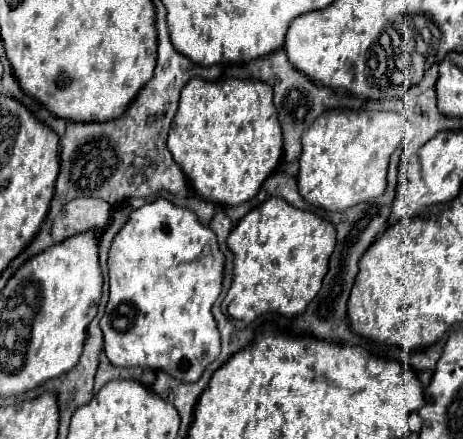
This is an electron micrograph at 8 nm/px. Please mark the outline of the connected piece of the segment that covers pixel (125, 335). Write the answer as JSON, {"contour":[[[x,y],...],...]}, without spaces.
{"contour":[[[156,199],[152,203],[146,203],[142,205],[140,209],[132,211],[128,223],[118,231],[118,235],[114,237],[112,245],[110,245],[110,251],[108,251],[108,273],[110,273],[110,299],[108,299],[108,305],[106,305],[106,311],[104,311],[104,317],[100,321],[100,329],[104,333],[104,353],[108,357],[108,361],[116,367],[148,367],[148,369],[154,369],[154,371],[166,371],[170,373],[174,379],[178,381],[198,381],[198,377],[202,377],[204,369],[218,359],[220,355],[220,333],[216,329],[216,321],[210,313],[214,301],[218,299],[220,291],[222,291],[222,253],[218,251],[218,245],[216,245],[216,235],[212,233],[210,227],[202,225],[196,217],[196,213],[192,213],[190,209],[184,209],[184,207],[176,207],[172,205],[170,201],[166,199]]]}

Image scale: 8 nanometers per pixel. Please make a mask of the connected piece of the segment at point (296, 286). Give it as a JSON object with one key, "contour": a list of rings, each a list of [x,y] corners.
{"contour":[[[266,199],[240,219],[226,239],[228,249],[234,253],[234,271],[232,285],[222,301],[222,313],[242,329],[264,313],[302,315],[320,291],[334,241],[336,231],[328,221],[296,209],[284,199]]]}

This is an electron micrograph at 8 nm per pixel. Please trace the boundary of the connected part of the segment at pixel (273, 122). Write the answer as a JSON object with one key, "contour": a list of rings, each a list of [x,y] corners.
{"contour":[[[192,79],[182,89],[168,149],[202,199],[232,207],[252,199],[282,159],[282,133],[270,85],[242,79]]]}

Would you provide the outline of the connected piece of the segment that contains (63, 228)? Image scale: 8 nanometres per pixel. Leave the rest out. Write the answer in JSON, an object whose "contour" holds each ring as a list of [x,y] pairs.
{"contour":[[[86,197],[74,199],[64,205],[62,213],[54,219],[52,237],[56,243],[64,239],[86,233],[86,231],[104,231],[112,219],[112,205],[102,199]]]}

